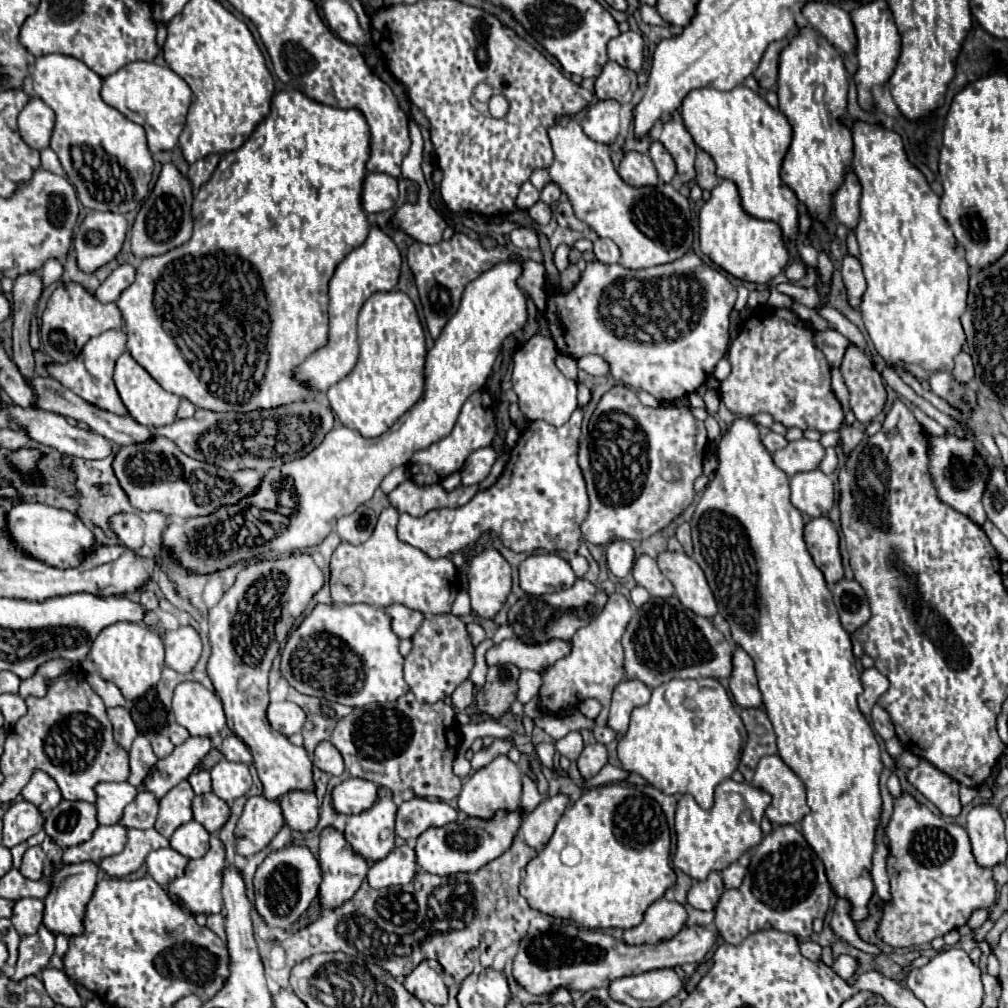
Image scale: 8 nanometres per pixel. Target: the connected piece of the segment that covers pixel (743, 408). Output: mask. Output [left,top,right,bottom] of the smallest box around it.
[718,308,844,434]

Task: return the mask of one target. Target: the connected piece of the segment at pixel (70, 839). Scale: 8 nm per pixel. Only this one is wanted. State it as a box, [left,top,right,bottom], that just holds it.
[44,800,98,846]

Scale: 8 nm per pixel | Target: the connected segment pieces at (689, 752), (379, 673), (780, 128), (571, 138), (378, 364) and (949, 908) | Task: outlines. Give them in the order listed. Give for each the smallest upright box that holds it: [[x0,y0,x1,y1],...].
[[618,678,744,808],[280,604,410,708],[680,86,798,248],[548,116,694,270],[328,290,424,438],[878,794,996,948]]

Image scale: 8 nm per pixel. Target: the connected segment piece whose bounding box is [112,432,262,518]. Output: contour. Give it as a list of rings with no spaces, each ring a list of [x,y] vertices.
[[[154,432],[156,440],[152,444],[128,444],[122,446],[114,454],[114,476],[118,478],[120,488],[126,492],[130,504],[138,512],[162,512],[170,518],[194,518],[212,514],[216,508],[234,504],[240,498],[252,494],[262,474],[256,470],[238,470],[238,472],[226,472],[222,468],[216,468],[214,464],[194,460],[178,450],[174,442],[170,442],[166,436],[160,436]]]

